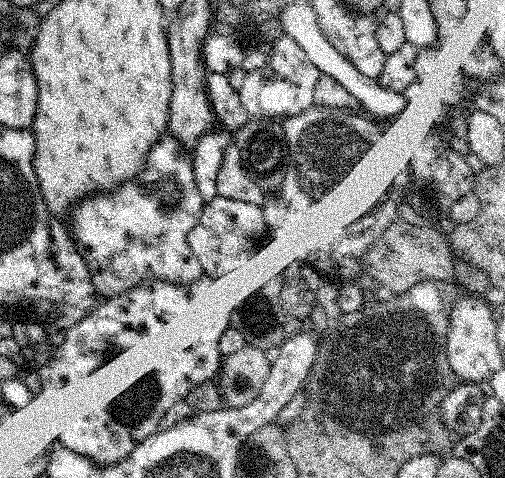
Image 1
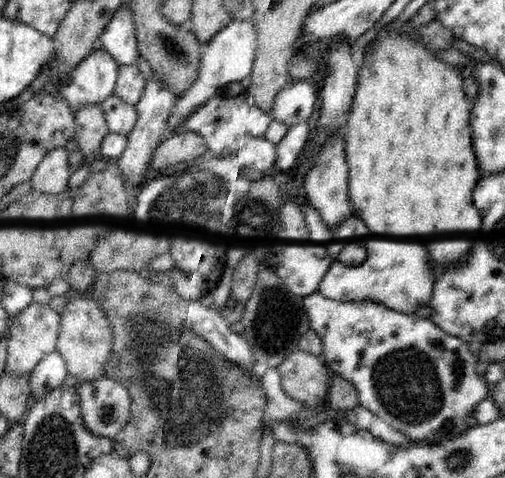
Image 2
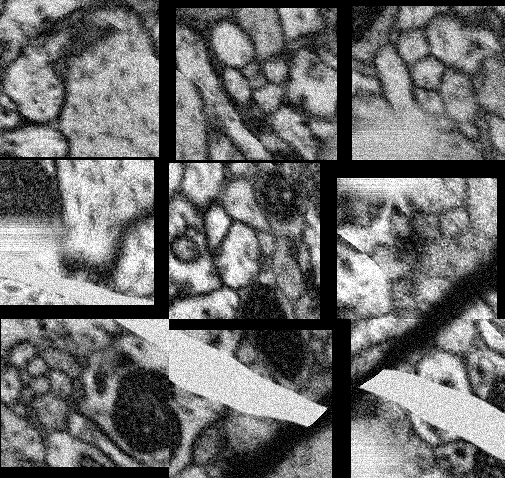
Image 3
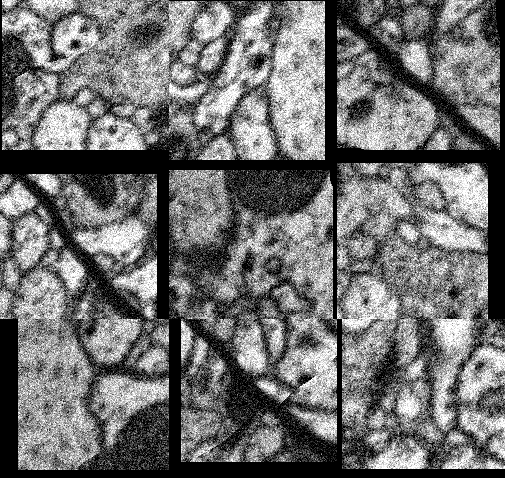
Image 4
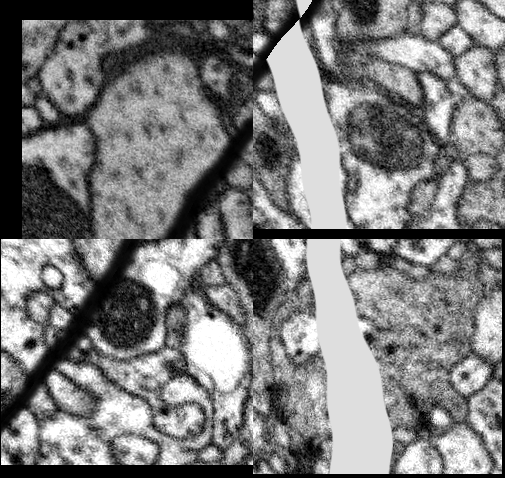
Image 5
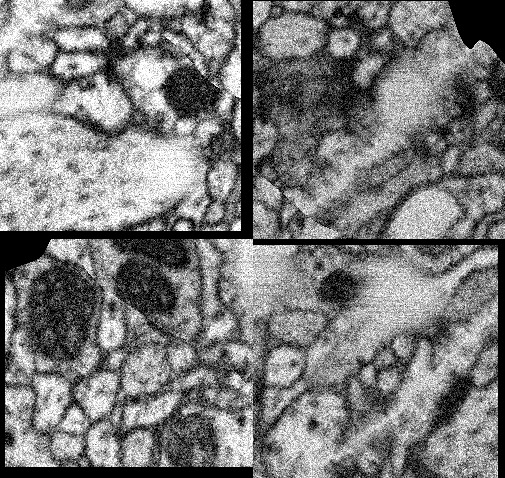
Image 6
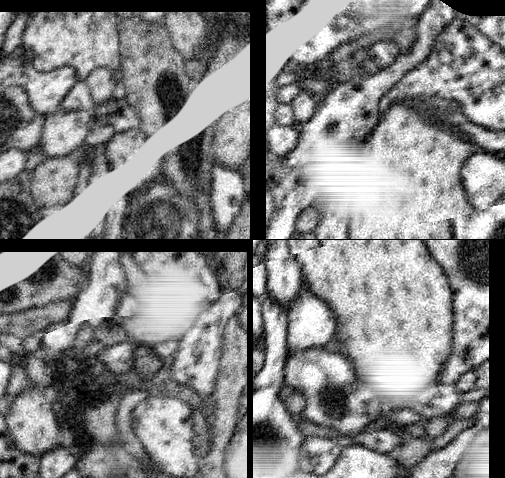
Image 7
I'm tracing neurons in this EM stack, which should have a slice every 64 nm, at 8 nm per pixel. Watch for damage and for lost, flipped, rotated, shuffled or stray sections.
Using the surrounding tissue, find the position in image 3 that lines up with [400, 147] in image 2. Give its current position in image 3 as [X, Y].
[135, 107]

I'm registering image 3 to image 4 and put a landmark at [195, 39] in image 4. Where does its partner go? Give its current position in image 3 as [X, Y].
[248, 62]

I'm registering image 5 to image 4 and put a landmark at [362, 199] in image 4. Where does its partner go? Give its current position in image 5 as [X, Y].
[496, 200]

